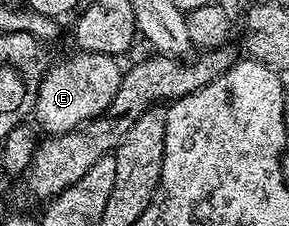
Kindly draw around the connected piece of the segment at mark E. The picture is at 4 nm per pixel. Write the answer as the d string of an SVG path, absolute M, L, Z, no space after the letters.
M84 50L75 52L72 58L61 59L56 66L55 63L48 65L33 111L34 121L39 121L38 129L47 130L43 132L48 135L64 134L103 114L113 96L117 96L121 69L115 62L118 61L112 55Z

